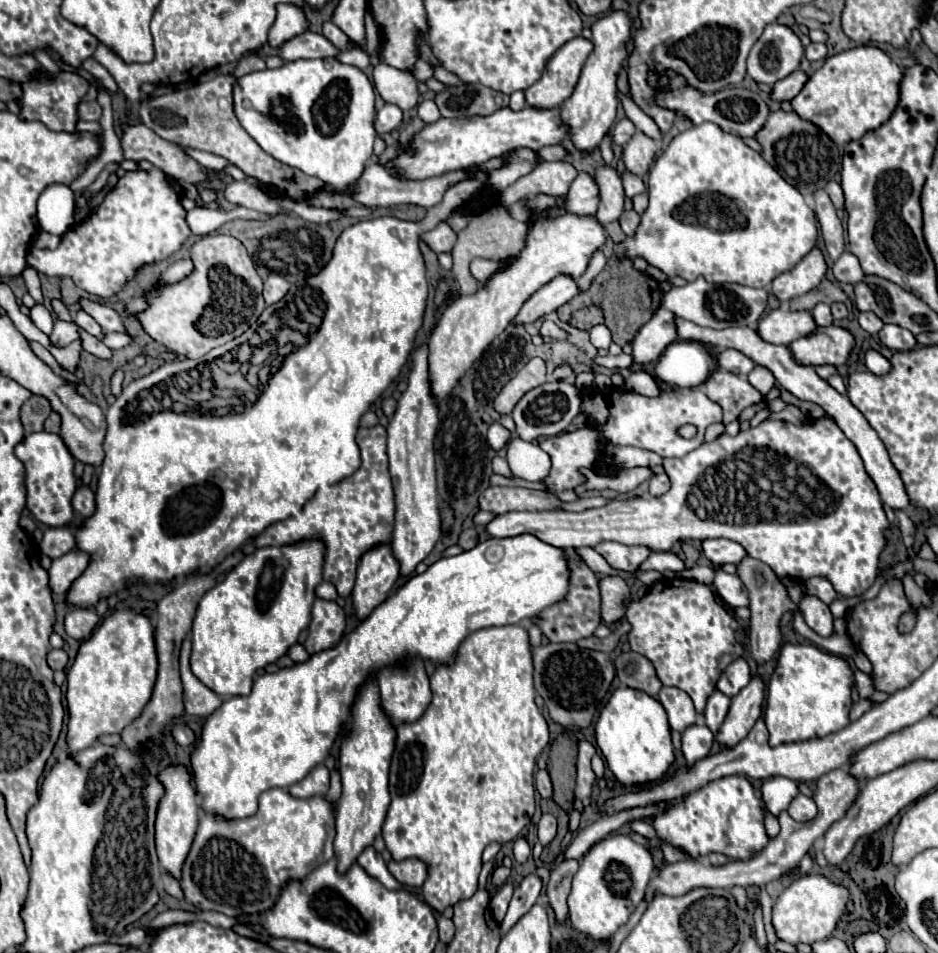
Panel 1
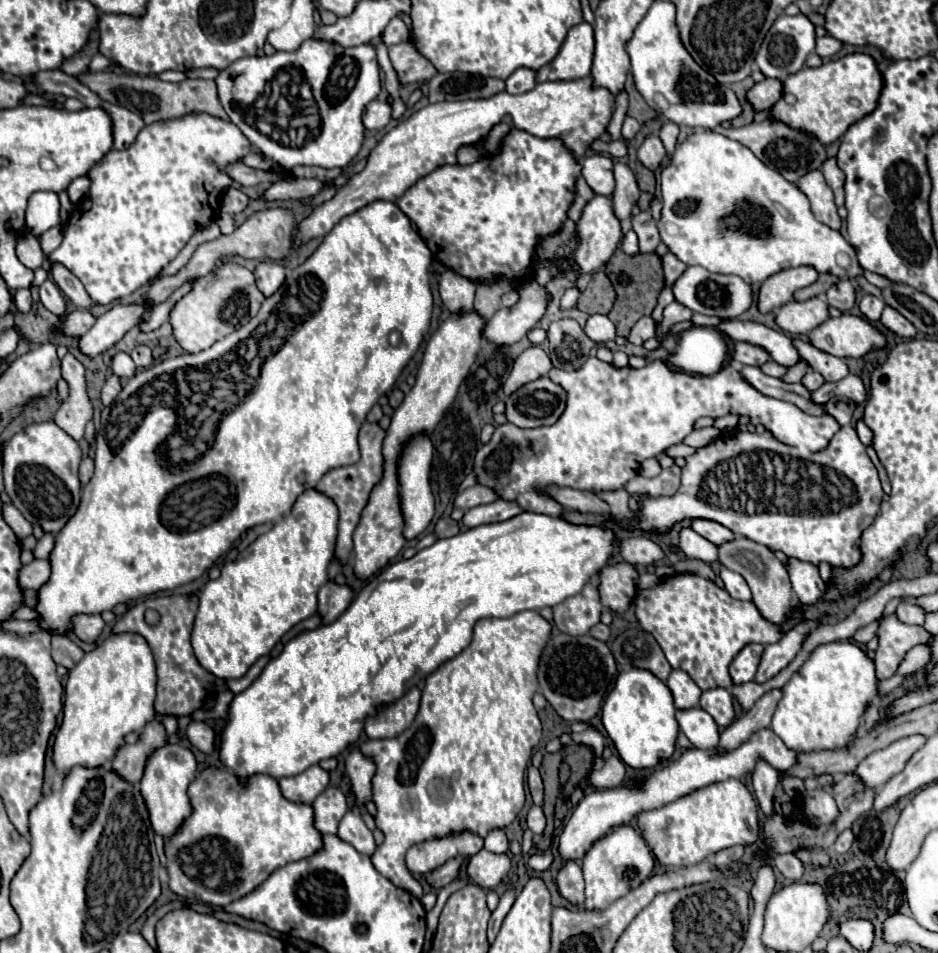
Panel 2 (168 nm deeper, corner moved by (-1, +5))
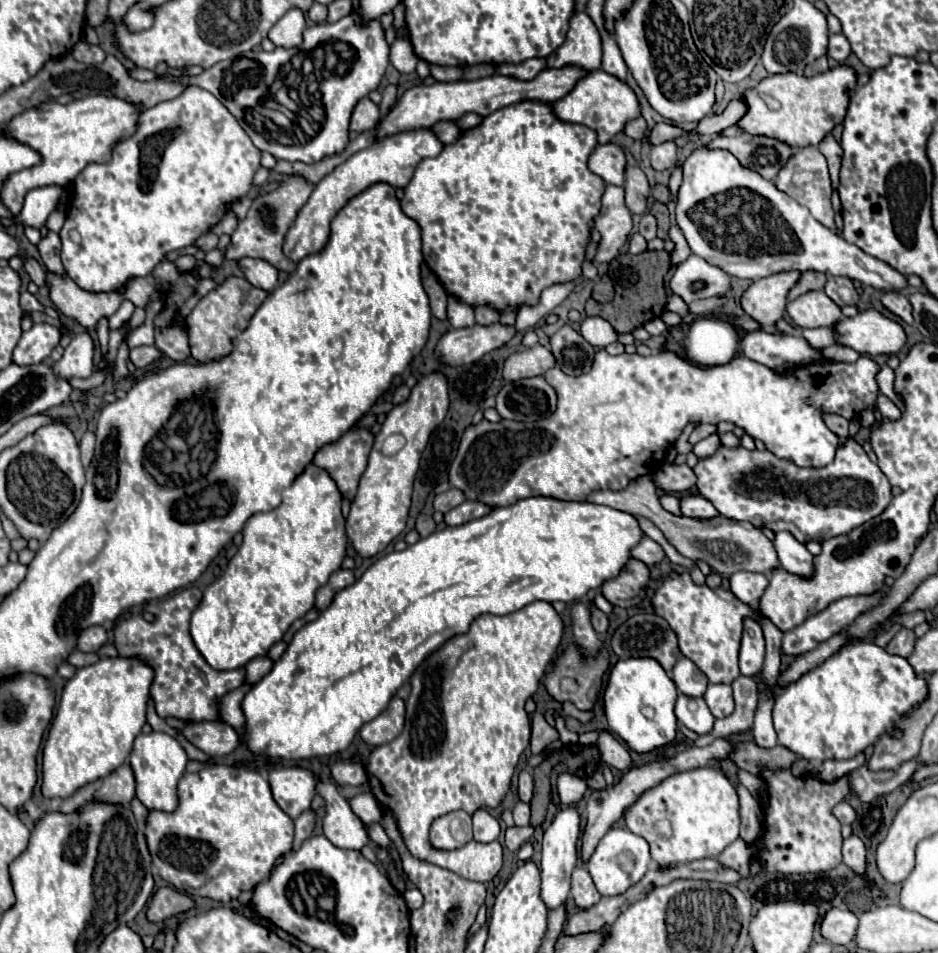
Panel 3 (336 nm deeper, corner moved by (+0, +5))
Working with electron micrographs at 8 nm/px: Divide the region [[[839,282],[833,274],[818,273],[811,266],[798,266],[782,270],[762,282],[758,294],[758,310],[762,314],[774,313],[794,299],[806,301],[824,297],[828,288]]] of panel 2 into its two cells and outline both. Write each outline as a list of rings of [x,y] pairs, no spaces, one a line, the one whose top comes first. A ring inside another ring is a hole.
[[[798,266],[782,270],[762,282],[758,294],[758,310],[762,314],[774,313],[793,299],[796,290],[810,286],[819,276],[811,266]]]
[[[819,273],[817,280],[810,286],[796,290],[793,294],[793,299],[806,301],[815,297],[824,297],[828,288],[832,287],[836,282],[839,282],[839,279],[833,274]]]

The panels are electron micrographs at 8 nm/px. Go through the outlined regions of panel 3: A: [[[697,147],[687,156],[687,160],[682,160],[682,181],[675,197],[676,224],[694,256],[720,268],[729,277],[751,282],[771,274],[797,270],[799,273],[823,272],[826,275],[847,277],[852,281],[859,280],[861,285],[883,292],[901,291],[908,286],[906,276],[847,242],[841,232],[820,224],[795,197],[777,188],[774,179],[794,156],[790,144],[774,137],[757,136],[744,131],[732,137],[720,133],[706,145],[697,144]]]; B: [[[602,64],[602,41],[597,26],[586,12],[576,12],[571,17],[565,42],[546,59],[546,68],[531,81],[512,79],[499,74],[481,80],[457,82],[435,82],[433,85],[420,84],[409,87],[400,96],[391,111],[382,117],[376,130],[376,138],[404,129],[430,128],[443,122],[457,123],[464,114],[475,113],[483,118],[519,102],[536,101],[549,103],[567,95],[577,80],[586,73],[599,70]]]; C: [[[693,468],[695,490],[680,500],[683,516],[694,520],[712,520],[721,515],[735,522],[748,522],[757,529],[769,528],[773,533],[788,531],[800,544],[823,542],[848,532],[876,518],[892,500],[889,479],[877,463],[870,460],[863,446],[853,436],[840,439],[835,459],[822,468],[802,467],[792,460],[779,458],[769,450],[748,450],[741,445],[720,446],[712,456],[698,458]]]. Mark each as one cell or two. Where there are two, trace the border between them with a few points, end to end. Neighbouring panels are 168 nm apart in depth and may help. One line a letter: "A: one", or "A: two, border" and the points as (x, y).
A: two, border (705, 145), (712, 148), (727, 149), (744, 165), (754, 168), (766, 179), (773, 181)
B: two, border (546, 67), (559, 68), (572, 65), (580, 67), (586, 72)
C: two, border (694, 491), (705, 498), (719, 514)

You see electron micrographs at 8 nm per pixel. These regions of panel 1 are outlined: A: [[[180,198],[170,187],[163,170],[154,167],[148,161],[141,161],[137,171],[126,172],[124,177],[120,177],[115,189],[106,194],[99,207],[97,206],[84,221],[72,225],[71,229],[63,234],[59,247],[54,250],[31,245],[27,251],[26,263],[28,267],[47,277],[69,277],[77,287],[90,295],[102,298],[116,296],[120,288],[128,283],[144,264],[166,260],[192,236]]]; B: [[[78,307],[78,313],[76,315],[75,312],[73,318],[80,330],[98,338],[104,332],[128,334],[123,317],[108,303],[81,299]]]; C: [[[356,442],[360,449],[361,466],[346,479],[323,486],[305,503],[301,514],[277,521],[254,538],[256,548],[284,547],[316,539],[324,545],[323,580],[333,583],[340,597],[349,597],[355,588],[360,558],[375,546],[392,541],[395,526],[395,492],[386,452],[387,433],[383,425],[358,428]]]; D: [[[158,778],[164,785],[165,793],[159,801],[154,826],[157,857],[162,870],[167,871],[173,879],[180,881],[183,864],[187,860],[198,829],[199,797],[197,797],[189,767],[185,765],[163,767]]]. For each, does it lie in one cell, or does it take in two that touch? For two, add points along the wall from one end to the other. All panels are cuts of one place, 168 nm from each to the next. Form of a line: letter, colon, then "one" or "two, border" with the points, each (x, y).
A: one
B: two, border (79, 309), (85, 311), (104, 331)
C: one
D: one

